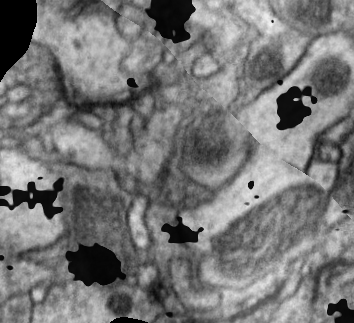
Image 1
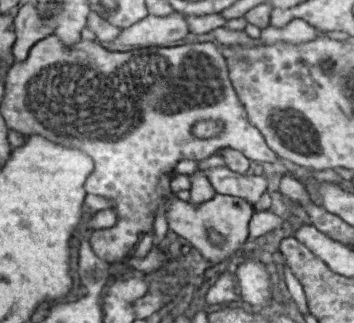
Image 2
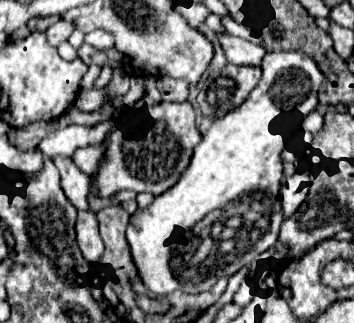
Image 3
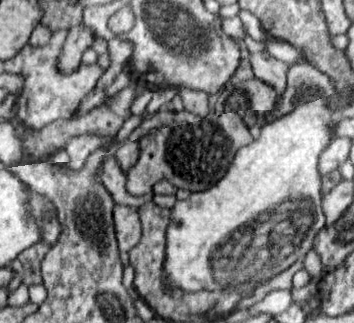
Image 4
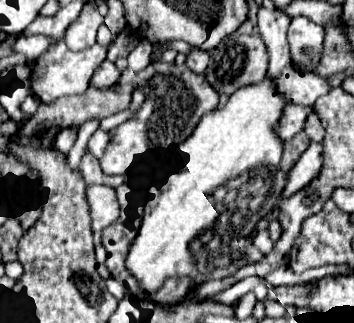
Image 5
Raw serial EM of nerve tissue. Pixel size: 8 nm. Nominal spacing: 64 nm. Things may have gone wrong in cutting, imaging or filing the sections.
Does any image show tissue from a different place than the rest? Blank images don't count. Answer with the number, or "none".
2

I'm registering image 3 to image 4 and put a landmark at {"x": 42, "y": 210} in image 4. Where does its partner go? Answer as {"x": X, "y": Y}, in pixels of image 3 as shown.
{"x": 0, "y": 225}

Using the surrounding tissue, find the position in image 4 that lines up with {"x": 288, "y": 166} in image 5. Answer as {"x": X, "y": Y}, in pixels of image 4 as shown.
{"x": 323, "y": 204}

